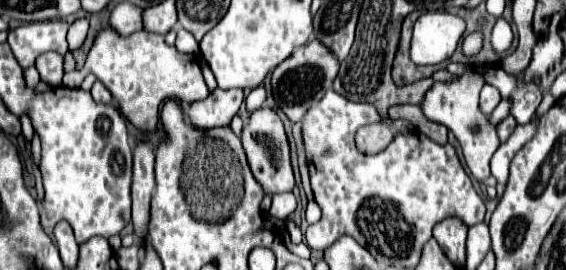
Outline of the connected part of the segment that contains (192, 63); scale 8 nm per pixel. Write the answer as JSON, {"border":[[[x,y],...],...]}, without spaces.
{"border":[[[110,28],[100,30],[84,68],[64,73],[62,85],[80,88],[86,74],[94,74],[118,100],[120,112],[144,132],[152,132],[160,126],[160,108],[166,100],[192,104],[210,94],[197,55],[180,54],[176,46],[168,46],[164,42],[164,36],[144,30],[130,36],[112,34]]]}

